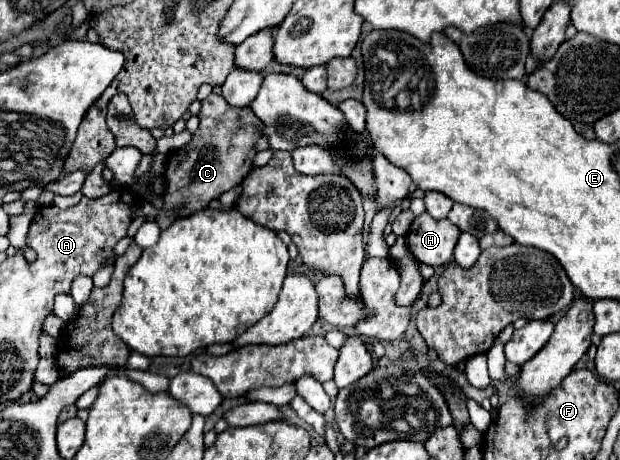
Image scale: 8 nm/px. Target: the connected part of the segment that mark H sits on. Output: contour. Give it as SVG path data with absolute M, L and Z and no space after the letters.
M427 212L417 216L407 232L407 248L419 264L445 266L451 260L461 230L449 220L429 218Z

